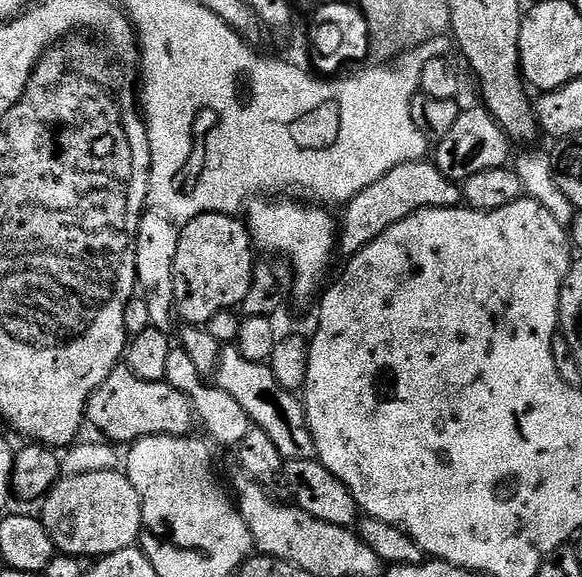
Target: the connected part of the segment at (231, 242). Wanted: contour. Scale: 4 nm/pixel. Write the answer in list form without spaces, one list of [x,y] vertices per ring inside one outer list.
[[[200,215],[180,228],[173,269],[175,315],[185,325],[207,325],[220,311],[240,308],[247,289],[251,289],[255,244],[249,237],[248,226],[231,215]]]

